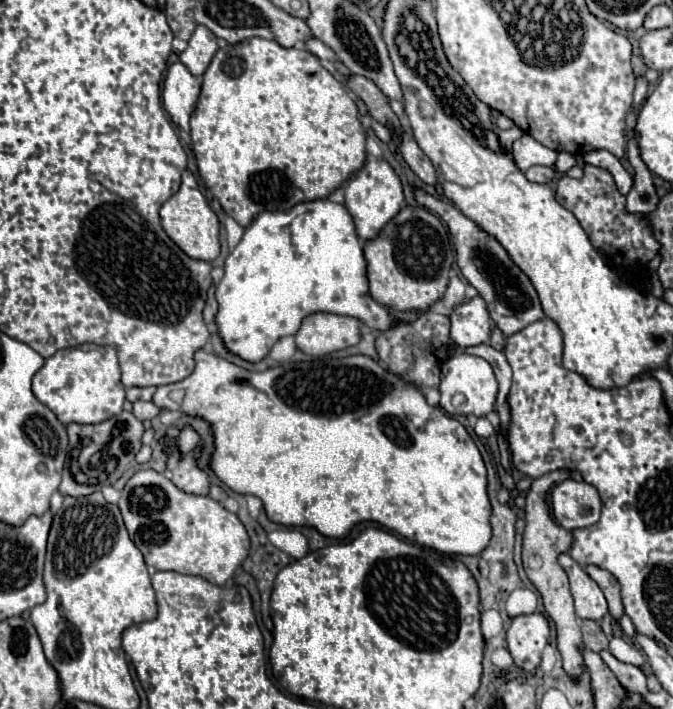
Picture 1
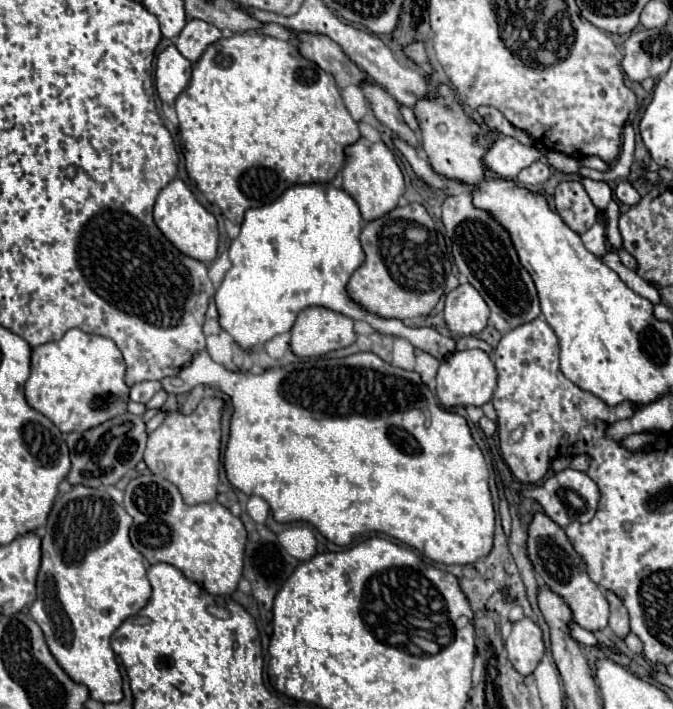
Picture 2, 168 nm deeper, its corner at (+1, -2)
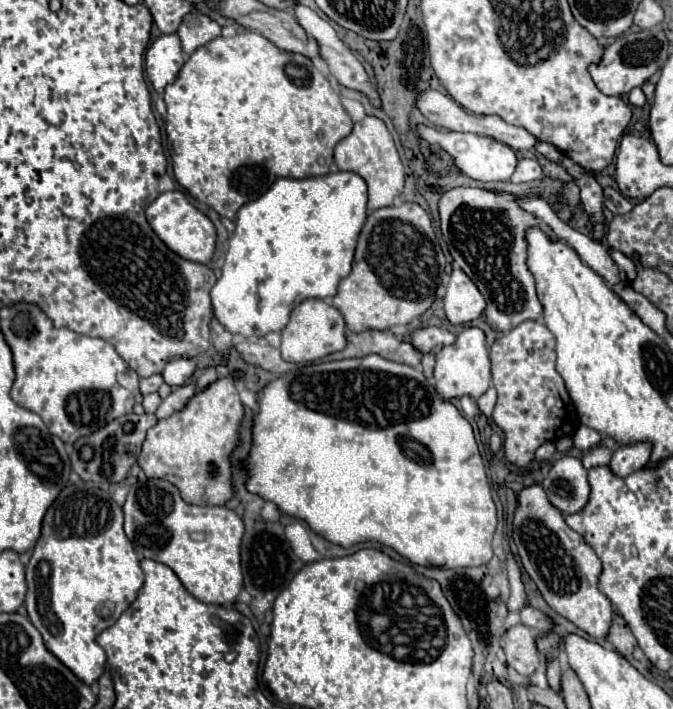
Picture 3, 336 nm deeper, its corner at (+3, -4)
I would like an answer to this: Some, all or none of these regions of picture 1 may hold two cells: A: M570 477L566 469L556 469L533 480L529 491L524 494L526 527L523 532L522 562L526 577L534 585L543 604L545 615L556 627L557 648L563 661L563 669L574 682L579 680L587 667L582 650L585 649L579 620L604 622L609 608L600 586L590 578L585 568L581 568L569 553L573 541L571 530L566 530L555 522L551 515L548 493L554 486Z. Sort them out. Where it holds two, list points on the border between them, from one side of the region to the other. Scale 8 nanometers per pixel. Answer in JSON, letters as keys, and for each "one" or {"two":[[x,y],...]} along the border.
{"A":{"two":[[568,552],[563,551],[556,559],[568,579],[568,589],[578,620]]}}

